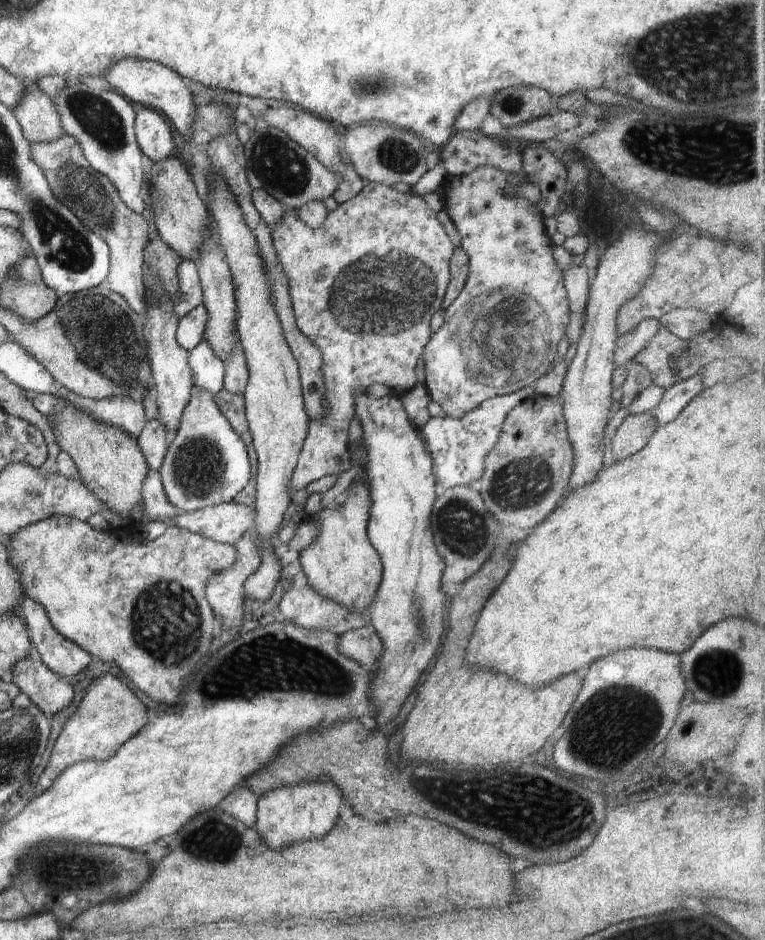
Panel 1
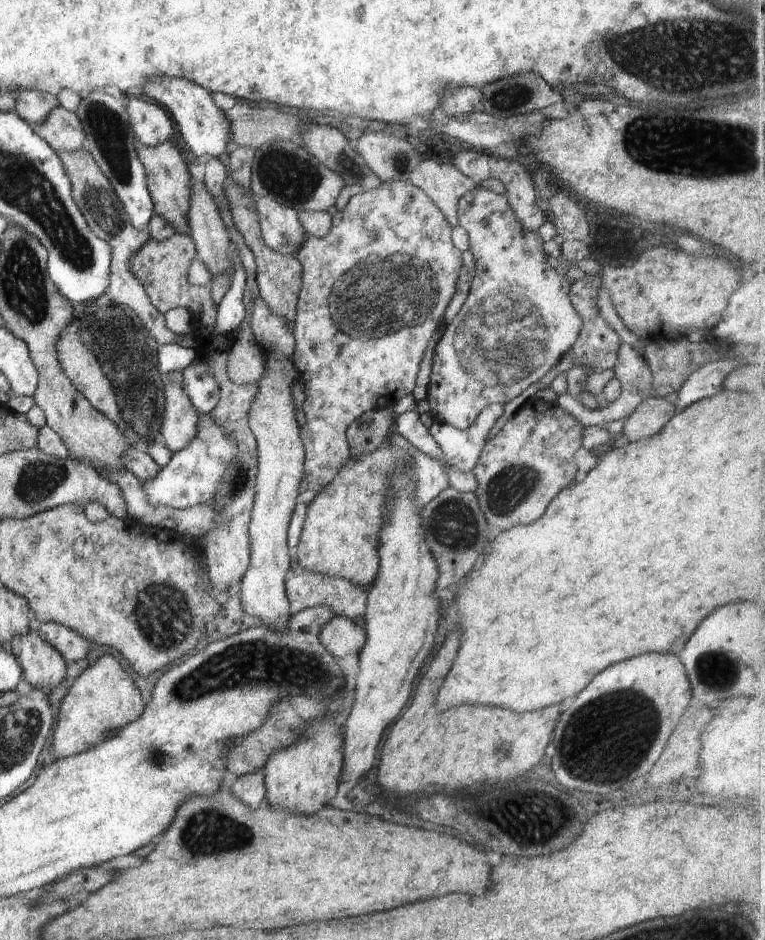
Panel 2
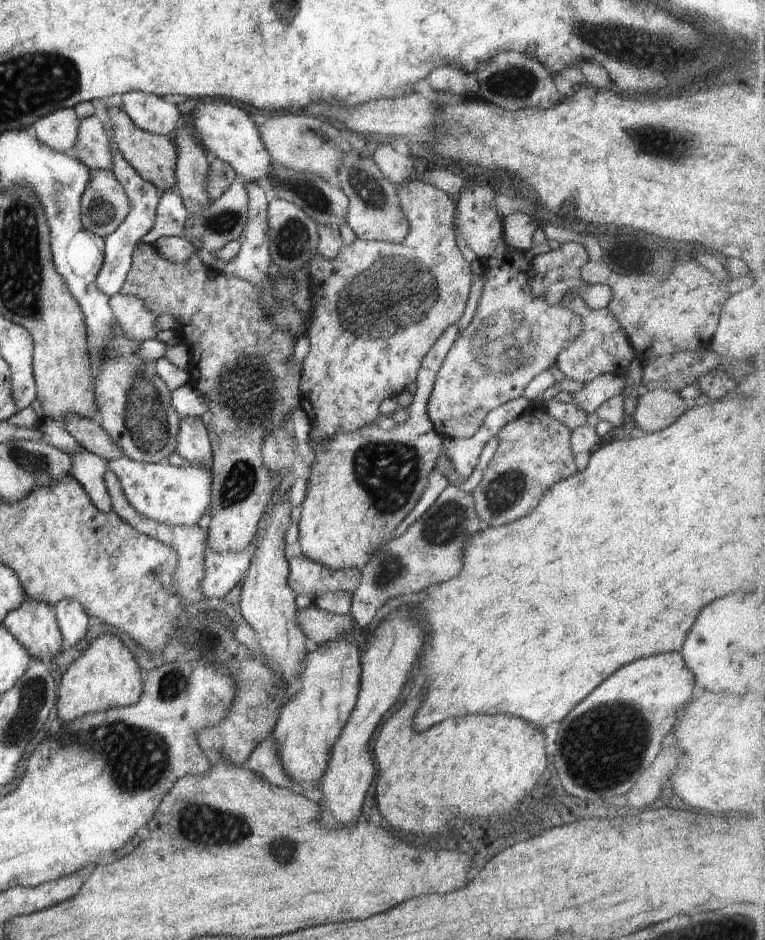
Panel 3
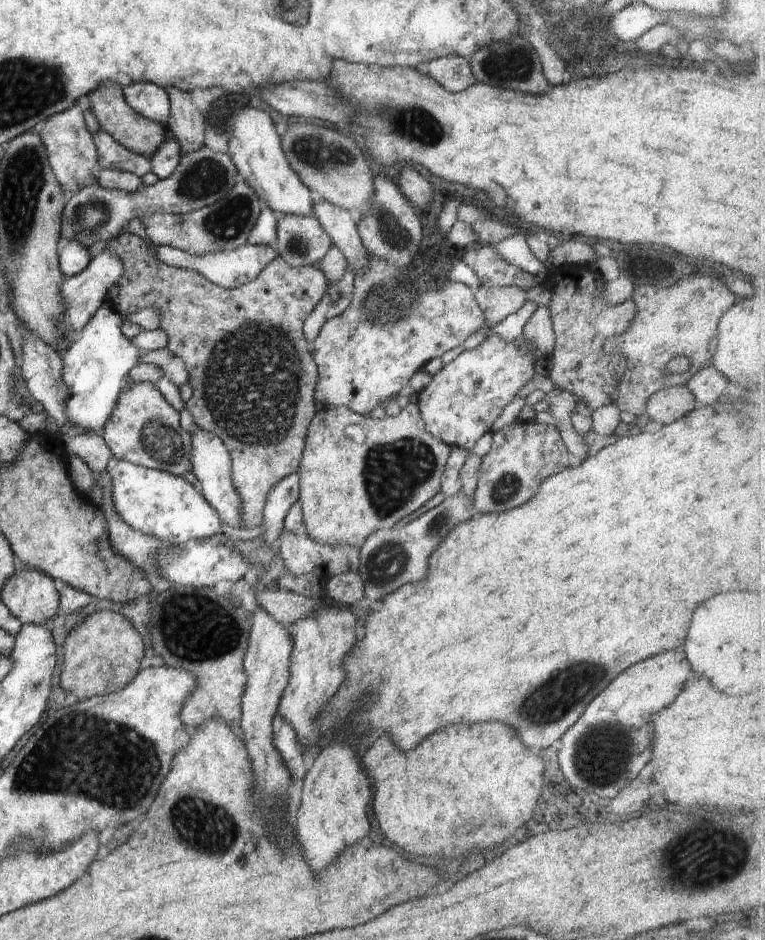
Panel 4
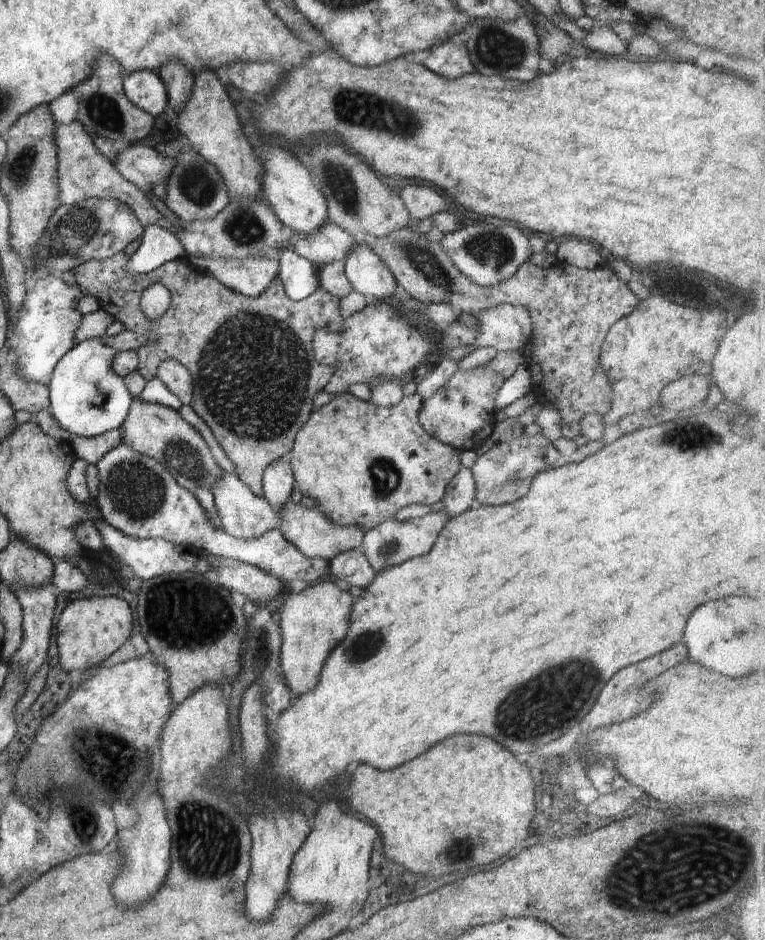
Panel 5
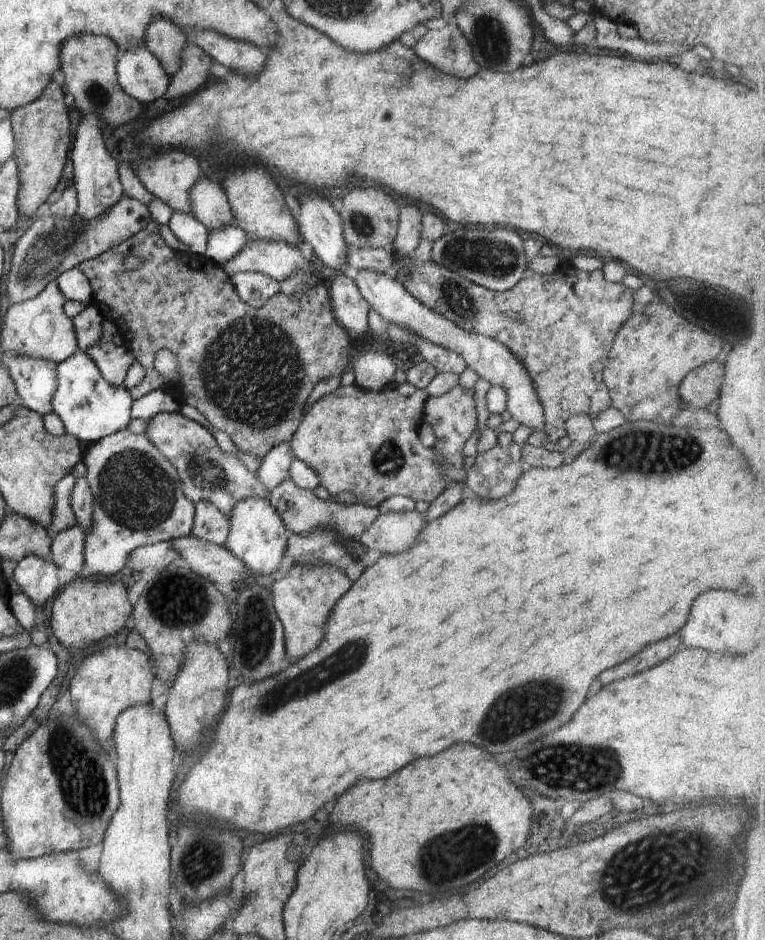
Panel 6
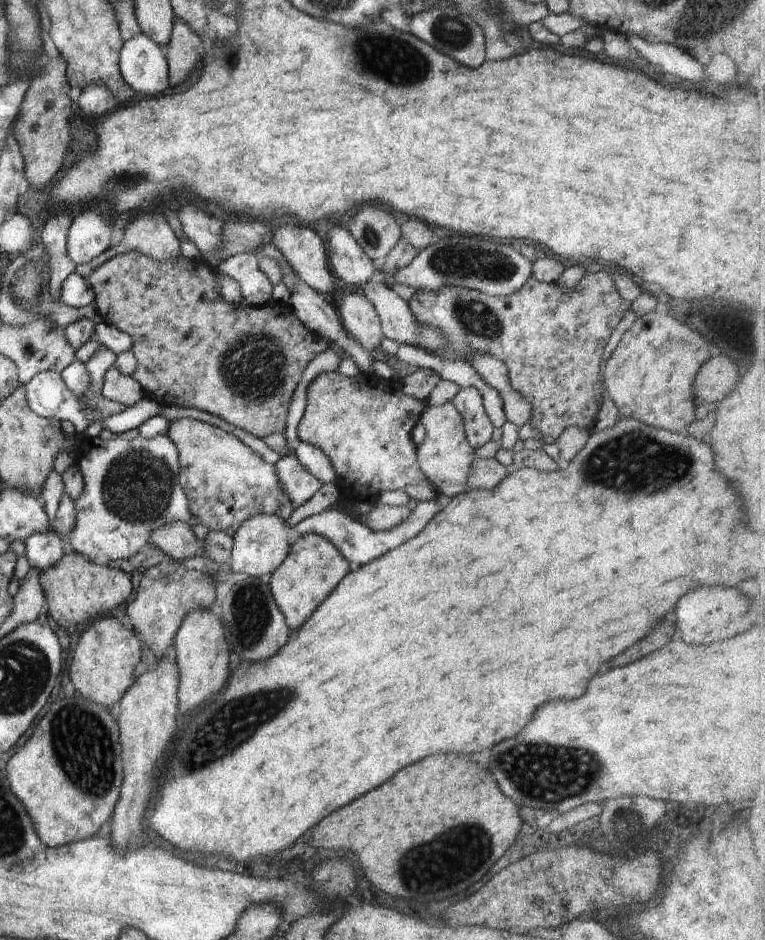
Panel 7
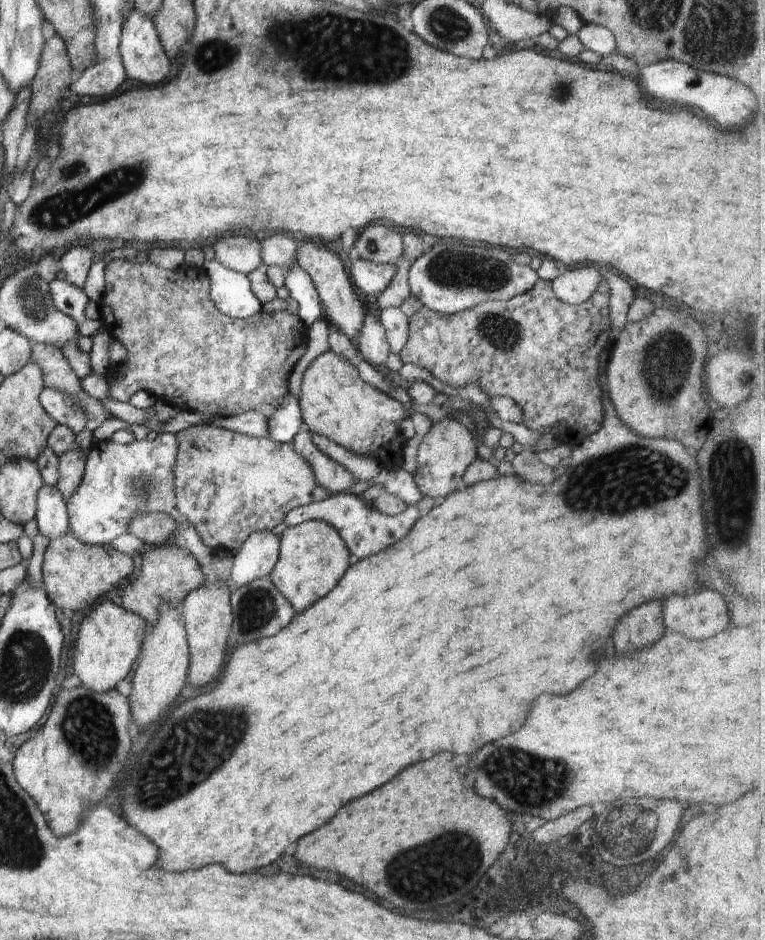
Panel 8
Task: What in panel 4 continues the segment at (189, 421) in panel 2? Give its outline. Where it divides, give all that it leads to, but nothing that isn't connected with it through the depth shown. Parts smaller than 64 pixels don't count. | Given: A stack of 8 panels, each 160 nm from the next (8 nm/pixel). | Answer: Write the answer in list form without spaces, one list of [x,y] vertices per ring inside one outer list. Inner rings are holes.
[[[198,429],[191,436],[190,473],[194,474],[201,486],[201,493],[214,510],[221,522],[233,527],[241,527],[241,500],[231,481],[231,460],[228,449],[215,434]]]

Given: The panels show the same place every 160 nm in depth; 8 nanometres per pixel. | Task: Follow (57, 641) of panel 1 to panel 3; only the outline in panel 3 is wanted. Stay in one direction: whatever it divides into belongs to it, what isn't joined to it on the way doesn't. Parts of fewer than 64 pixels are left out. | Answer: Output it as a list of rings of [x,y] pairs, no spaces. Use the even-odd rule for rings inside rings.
[[[73,599],[60,601],[53,610],[64,645],[76,647],[82,643],[81,640],[87,635],[91,620],[79,602]]]

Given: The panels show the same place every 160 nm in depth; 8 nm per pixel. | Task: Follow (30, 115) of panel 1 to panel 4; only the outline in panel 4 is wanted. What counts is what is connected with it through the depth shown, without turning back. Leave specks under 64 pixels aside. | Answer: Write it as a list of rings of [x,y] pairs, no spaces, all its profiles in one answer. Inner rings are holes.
[[[94,131],[91,135],[97,148],[97,161],[102,169],[128,171],[140,178],[151,171],[150,159],[127,151],[106,131]]]

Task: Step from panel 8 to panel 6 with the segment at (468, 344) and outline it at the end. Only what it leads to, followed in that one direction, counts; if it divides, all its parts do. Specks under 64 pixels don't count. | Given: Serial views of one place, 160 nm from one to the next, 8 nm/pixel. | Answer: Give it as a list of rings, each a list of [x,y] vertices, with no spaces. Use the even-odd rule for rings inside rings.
[[[391,245],[395,270],[405,264],[409,268],[403,285],[414,298],[465,331],[501,342],[526,367],[543,406],[544,431],[550,442],[557,443],[566,435],[565,422],[573,414],[585,414],[593,418],[611,407],[609,390],[603,381],[603,370],[616,333],[634,311],[632,289],[623,283],[608,282],[601,270],[579,271],[569,262],[563,261],[561,267],[550,274],[536,274],[527,269],[516,286],[504,292],[494,292],[474,284],[432,259],[417,264],[410,261],[409,257],[396,255],[393,250]],[[514,313],[521,316],[518,321],[511,320],[510,315]]]

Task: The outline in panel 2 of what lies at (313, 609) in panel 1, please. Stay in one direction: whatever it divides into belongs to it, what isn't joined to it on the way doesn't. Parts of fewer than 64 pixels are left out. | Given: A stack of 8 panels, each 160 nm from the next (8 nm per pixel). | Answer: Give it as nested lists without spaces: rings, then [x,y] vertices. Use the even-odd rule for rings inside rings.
[[[295,568],[285,581],[285,593],[289,600],[289,613],[292,616],[312,607],[327,606],[333,612],[334,617],[356,621],[365,615],[368,603],[367,592],[368,589],[346,579],[315,575],[298,568]]]

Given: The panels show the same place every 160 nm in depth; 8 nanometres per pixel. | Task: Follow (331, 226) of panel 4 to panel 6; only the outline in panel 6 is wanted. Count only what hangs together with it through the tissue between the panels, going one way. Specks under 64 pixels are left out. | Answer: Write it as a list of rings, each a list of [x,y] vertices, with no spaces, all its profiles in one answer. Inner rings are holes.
[[[362,269],[358,271],[356,280],[353,281],[364,300],[382,316],[385,322],[406,327],[424,340],[458,353],[465,360],[467,366],[476,371],[481,379],[487,380],[491,385],[504,387],[508,395],[507,410],[516,422],[531,429],[545,430],[543,406],[528,371],[512,354],[512,351],[508,350],[501,342],[465,331],[440,313],[424,306],[405,289],[405,286],[393,274]]]

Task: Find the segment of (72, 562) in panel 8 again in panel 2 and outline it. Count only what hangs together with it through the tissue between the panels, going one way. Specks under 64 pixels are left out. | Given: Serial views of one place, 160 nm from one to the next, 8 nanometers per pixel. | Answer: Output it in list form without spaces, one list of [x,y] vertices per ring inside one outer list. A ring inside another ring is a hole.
[[[111,654],[100,656],[98,662],[86,668],[74,680],[74,684],[68,688],[68,694],[62,698],[58,724],[49,743],[52,745],[52,759],[74,756],[100,746],[114,730],[134,722],[144,712],[144,708],[139,689],[120,662]]]

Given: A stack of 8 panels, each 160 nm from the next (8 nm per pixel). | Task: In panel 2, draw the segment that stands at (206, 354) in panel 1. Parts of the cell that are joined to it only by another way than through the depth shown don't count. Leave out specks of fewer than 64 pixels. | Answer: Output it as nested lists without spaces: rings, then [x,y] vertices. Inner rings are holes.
[[[199,352],[198,358],[182,372],[182,384],[184,384],[184,392],[186,392],[188,400],[190,400],[190,404],[194,406],[194,410],[198,412],[199,416],[206,416],[206,414],[209,414],[216,407],[216,404],[218,404],[220,397],[218,384],[216,384],[216,380],[214,380],[214,376],[210,374],[208,364],[199,359]]]

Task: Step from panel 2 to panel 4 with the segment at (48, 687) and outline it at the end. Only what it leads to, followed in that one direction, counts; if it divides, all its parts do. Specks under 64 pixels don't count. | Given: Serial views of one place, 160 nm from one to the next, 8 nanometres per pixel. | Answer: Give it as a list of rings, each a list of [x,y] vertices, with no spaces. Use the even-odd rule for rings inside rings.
[[[17,567],[2,589],[2,602],[22,627],[53,621],[60,613],[55,582],[43,572]]]

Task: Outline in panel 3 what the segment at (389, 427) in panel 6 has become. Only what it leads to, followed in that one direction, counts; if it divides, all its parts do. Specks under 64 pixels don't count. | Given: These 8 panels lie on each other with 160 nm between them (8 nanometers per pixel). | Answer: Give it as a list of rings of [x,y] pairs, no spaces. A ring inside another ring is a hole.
[[[458,323],[448,327],[422,359],[416,375],[417,390],[414,400],[406,409],[409,414],[406,422],[397,424],[391,431],[381,429],[374,424],[360,427],[349,433],[338,432],[324,449],[315,454],[315,461],[310,470],[309,487],[304,502],[300,506],[298,542],[300,542],[301,554],[308,560],[335,571],[354,567],[361,570],[399,532],[398,525],[412,512],[420,500],[427,487],[429,472],[436,469],[437,456],[443,450],[443,440],[434,430],[432,421],[429,419],[427,402],[444,357],[458,335]]]

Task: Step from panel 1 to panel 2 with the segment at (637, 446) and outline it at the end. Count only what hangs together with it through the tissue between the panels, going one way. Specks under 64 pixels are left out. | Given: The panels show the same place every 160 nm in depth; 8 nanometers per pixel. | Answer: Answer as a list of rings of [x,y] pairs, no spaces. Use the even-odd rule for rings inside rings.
[[[650,396],[627,416],[622,434],[626,435],[630,443],[649,438],[658,434],[675,414],[671,398]]]

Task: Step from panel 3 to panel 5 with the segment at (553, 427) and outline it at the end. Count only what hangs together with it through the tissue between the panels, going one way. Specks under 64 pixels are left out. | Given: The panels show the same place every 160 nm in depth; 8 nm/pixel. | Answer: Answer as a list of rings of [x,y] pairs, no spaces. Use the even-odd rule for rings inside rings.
[[[522,434],[519,437],[510,439],[508,442],[495,443],[485,454],[478,455],[470,468],[476,485],[475,498],[477,498],[480,504],[494,504],[494,506],[496,504],[500,506],[500,504],[514,502],[514,500],[518,500],[518,498],[522,498],[522,496],[528,494],[530,485],[538,473],[552,469],[552,464],[556,460],[560,461],[562,456],[562,453],[552,445],[552,441],[543,434]]]

